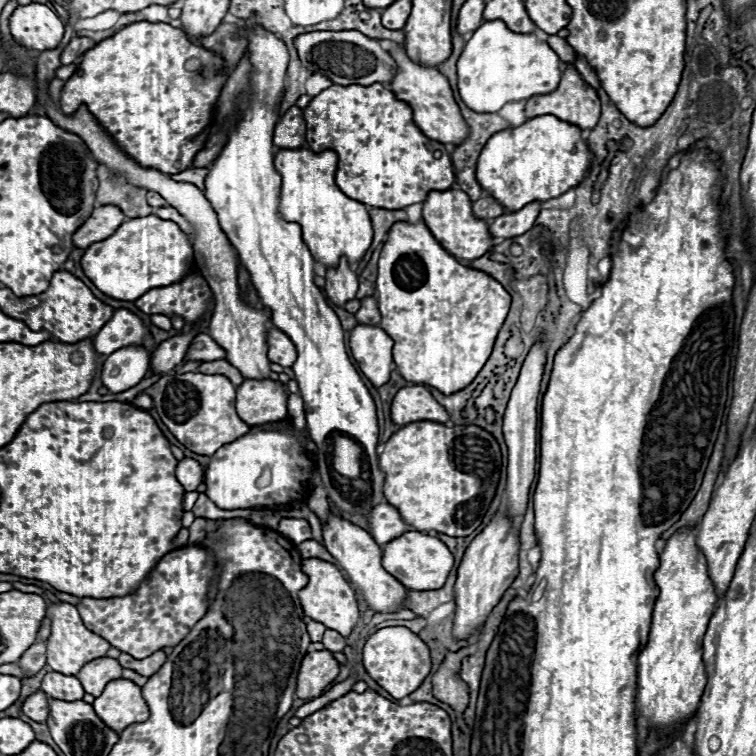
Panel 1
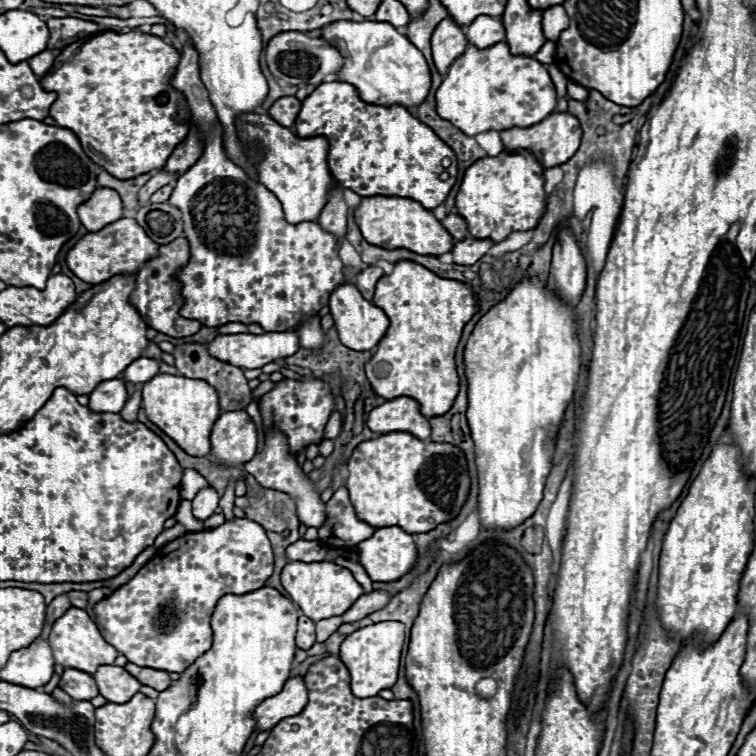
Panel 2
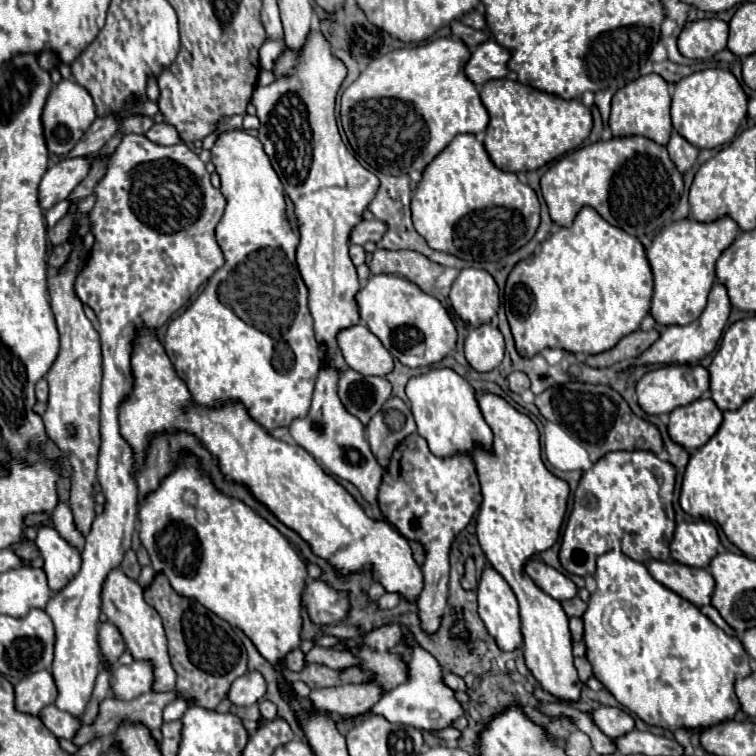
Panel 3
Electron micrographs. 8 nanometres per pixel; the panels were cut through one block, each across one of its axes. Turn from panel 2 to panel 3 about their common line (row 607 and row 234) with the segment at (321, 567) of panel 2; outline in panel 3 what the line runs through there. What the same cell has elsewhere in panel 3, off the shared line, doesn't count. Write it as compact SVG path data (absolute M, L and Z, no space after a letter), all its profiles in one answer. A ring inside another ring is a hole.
M310 32L308 42L300 56L286 50L284 56L274 66L276 82L270 86L258 86L252 94L252 104L256 106L256 116L260 118L258 128L258 140L264 146L264 152L268 154L276 174L280 176L284 184L284 192L294 202L294 214L298 218L298 232L300 232L300 244L296 250L296 266L300 270L300 276L304 284L308 286L308 308L314 318L314 332L318 344L326 346L324 364L332 364L334 350L338 346L336 338L338 332L352 328L360 322L358 308L354 302L354 294L358 292L358 276L356 268L350 260L348 248L350 248L350 234L356 224L362 222L362 214L372 202L372 196L378 188L378 178L368 172L344 146L336 118L334 118L334 100L338 94L338 88L342 80L346 78L346 66L332 56L330 46L326 38L320 32Z

